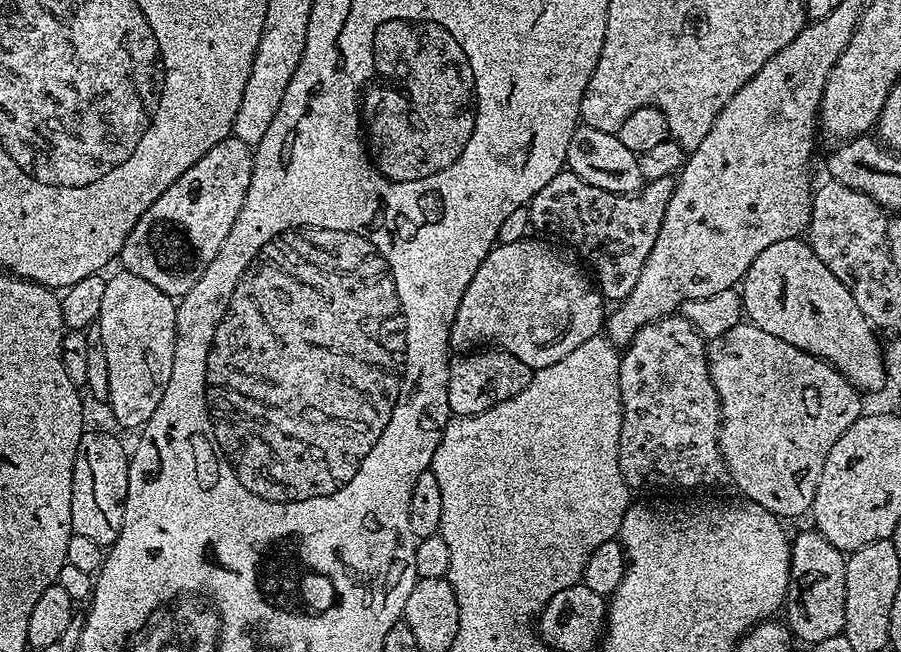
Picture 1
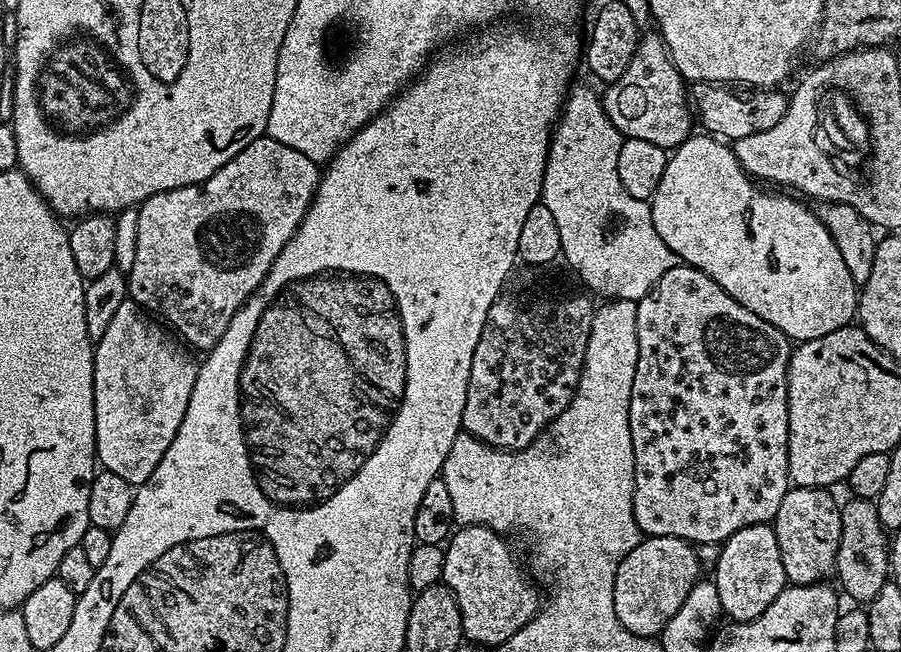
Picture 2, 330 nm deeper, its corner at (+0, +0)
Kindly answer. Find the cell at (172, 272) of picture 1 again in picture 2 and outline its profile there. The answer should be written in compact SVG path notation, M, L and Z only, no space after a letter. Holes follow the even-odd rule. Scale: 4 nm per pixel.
M265 134L234 154L206 182L154 194L138 208L134 266L126 274L130 299L179 333L185 345L213 348L230 326L230 318L256 293L270 266L274 266L274 258L282 254L282 246L298 230L316 196L321 175L317 161Z

